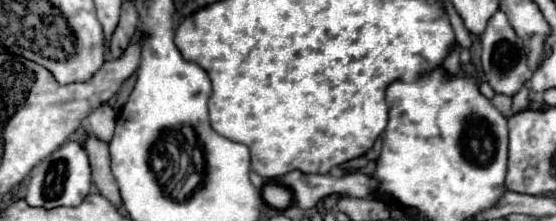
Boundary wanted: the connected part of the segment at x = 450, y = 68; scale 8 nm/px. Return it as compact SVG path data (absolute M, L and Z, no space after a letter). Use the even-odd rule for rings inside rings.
M457 49L443 61L443 69L445 69L449 75L457 75L457 73L459 73L459 51L457 51Z

